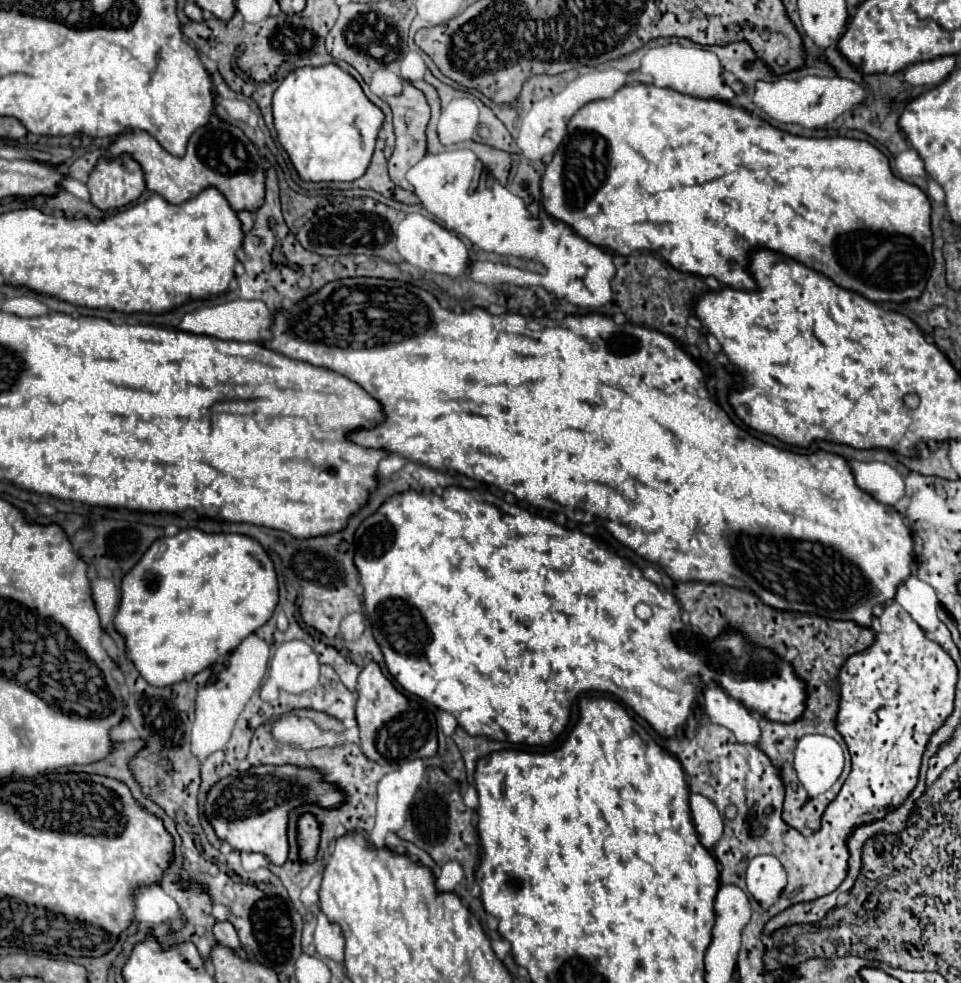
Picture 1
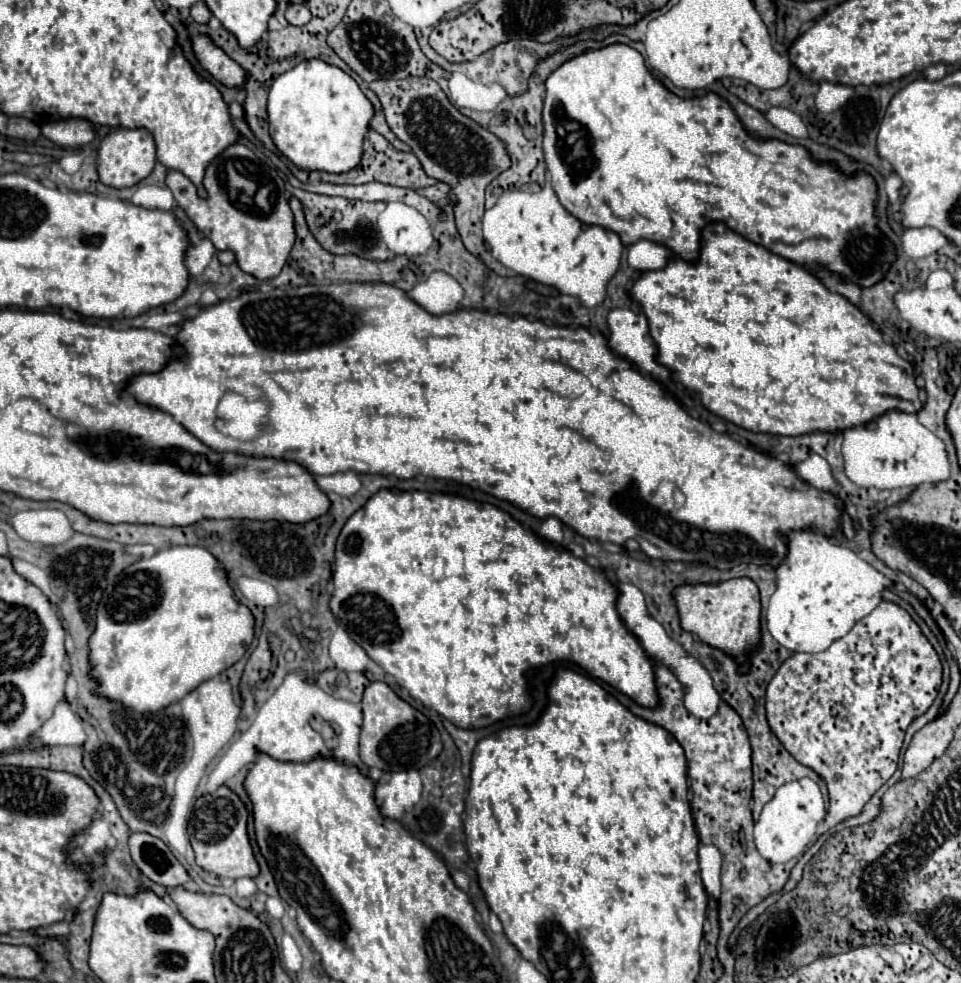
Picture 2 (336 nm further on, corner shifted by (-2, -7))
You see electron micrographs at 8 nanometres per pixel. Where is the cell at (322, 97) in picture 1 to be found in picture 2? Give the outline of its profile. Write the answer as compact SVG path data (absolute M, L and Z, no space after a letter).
M320 59L302 61L280 75L268 95L270 137L278 151L302 171L348 173L362 161L364 137L370 131L374 107L358 83L340 67Z

